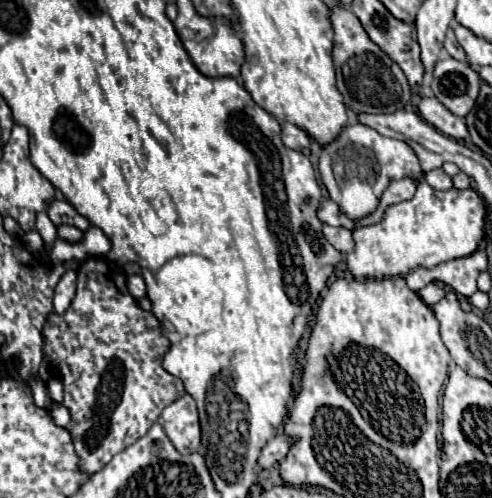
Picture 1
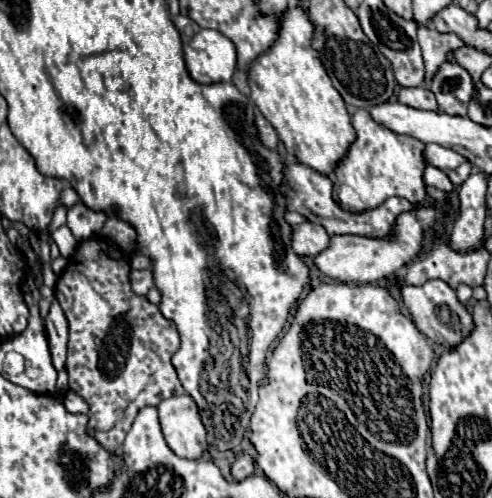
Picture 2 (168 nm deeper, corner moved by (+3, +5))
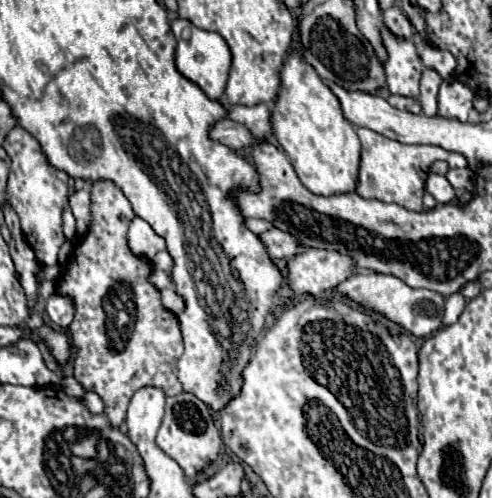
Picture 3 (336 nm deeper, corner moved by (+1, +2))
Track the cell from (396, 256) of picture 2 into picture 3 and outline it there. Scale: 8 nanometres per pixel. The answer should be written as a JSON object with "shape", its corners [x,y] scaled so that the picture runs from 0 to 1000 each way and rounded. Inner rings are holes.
{"shape":[[[626,500],[585,524],[585,560],[589,560],[589,576],[598,580],[602,592],[630,588],[630,592],[646,596],[650,588],[675,584],[683,572],[691,572],[695,564],[715,556],[720,540],[724,540],[724,520],[711,512],[695,512],[679,500]]]}

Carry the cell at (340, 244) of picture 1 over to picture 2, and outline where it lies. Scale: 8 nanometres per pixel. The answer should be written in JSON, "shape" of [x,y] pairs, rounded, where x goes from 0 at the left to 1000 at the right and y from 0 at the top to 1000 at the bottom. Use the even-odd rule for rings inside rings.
{"shape":[[[634,446],[593,454],[593,502],[618,518],[638,518],[646,506],[667,498],[667,466]]]}

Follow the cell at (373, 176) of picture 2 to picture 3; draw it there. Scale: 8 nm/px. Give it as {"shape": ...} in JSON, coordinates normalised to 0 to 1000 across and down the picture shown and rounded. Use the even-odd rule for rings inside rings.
{"shape":[[[724,259],[736,283],[736,315],[732,315],[732,343],[728,343],[728,371],[724,388],[740,400],[768,400],[785,408],[809,408],[833,424],[858,424],[858,392],[862,367],[874,343],[874,331],[886,319],[902,319],[915,335],[947,335],[947,319],[931,315],[931,307],[907,307],[902,299],[878,291],[821,291],[776,275],[752,259]]]}

